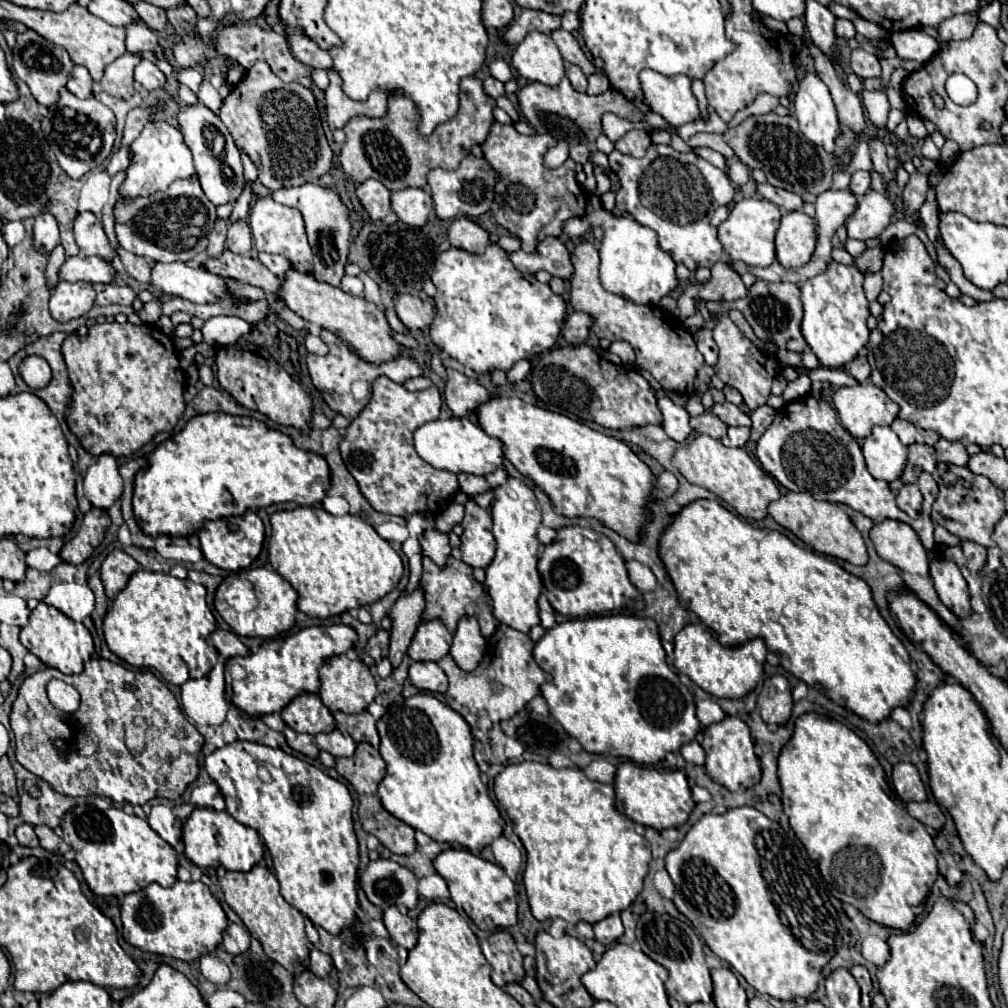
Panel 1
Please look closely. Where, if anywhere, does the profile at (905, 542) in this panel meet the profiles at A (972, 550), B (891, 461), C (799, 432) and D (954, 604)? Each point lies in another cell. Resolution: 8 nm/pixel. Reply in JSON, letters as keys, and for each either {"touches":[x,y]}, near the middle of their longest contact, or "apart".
{"A":"apart","B":"apart","C":{"touches":[911,528]},"D":{"touches":[929,567]}}

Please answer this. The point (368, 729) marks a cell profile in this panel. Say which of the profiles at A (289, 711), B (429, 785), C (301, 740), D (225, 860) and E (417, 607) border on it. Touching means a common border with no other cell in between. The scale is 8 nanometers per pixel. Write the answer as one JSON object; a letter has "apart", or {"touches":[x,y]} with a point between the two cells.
{"A":{"touches":[334,720]},"B":{"touches":[378,734]},"C":"apart","D":"apart","E":"apart"}

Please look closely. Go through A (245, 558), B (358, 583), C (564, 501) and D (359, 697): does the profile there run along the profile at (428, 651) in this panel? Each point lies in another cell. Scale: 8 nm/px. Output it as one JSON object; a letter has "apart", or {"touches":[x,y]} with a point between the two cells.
{"A":"apart","B":"apart","C":"apart","D":"apart"}

